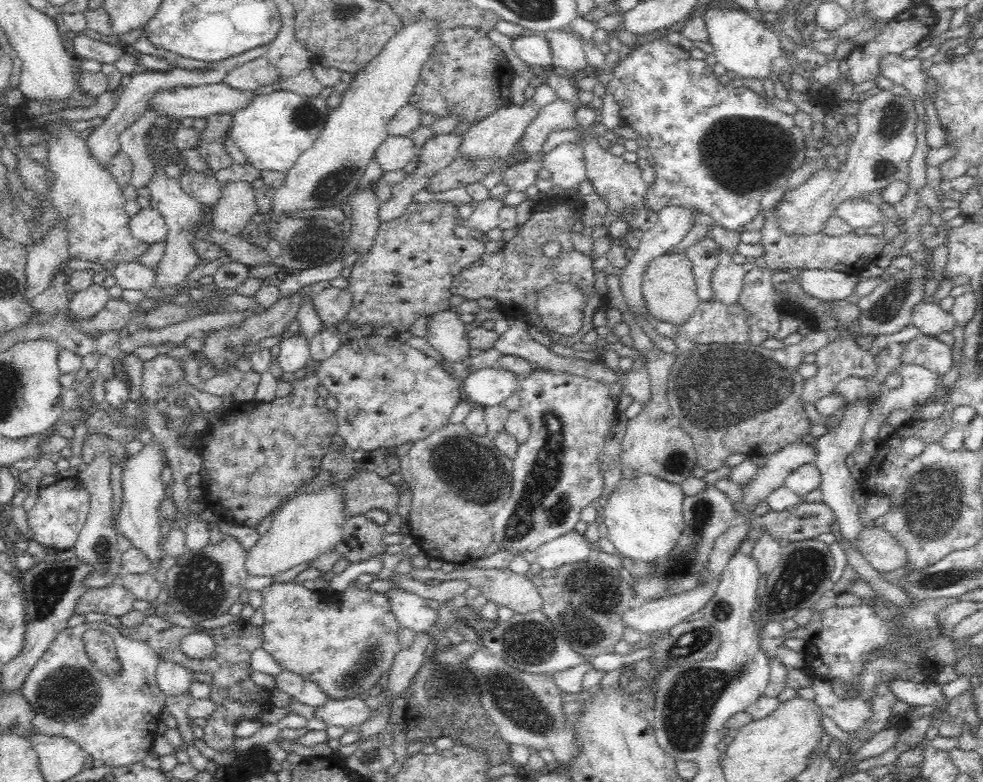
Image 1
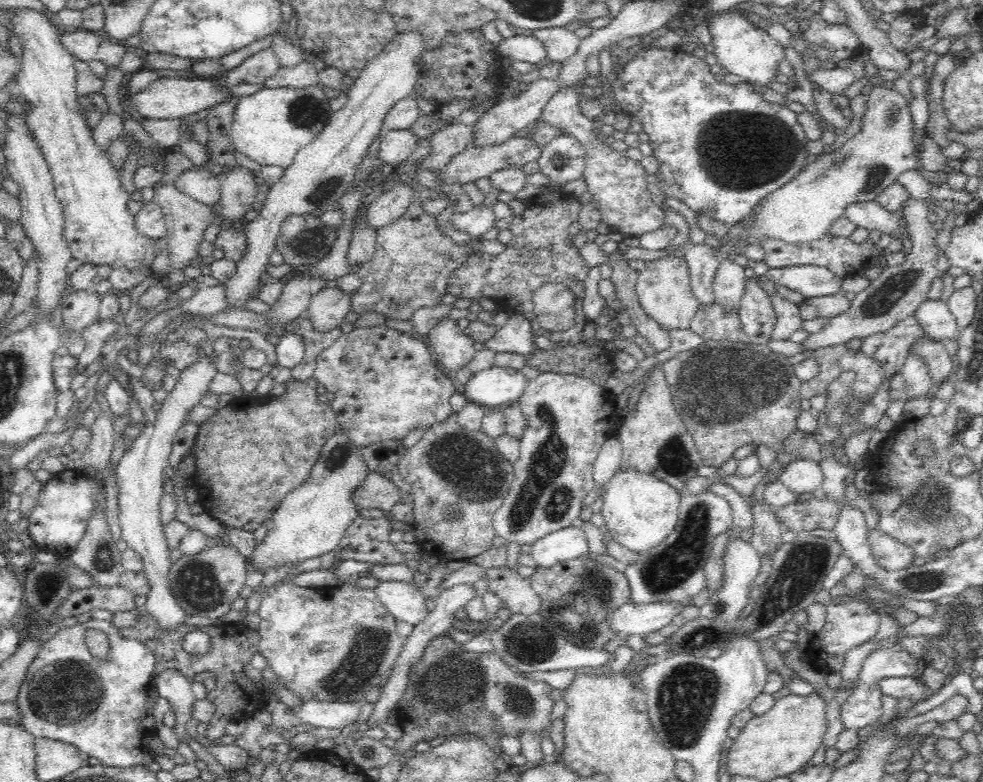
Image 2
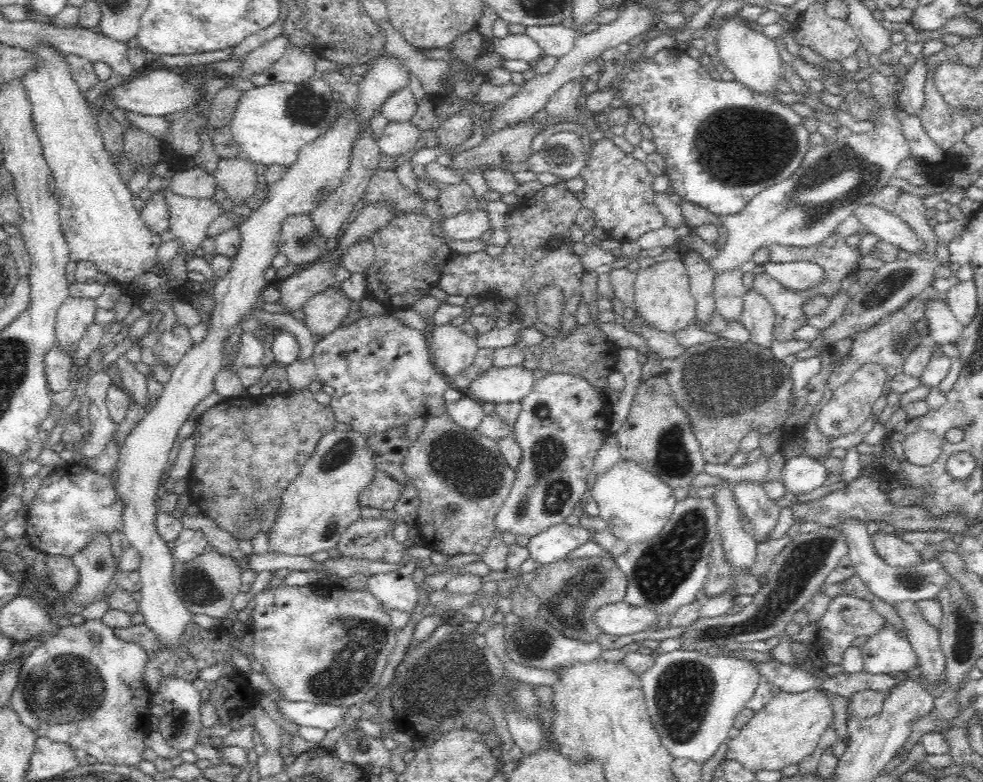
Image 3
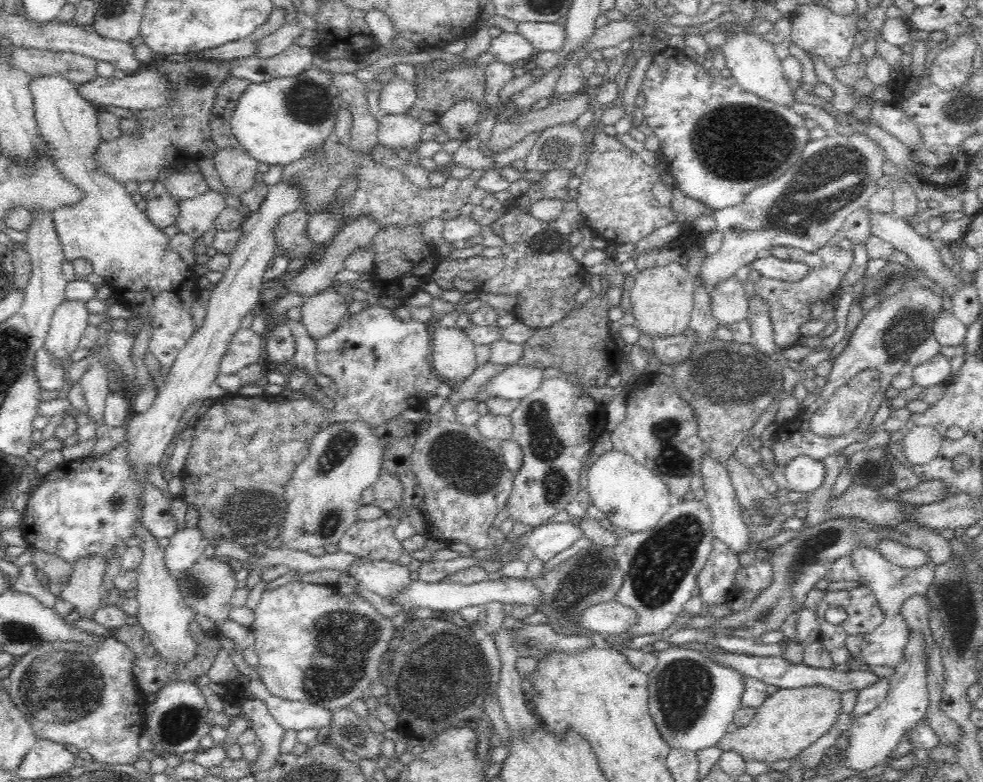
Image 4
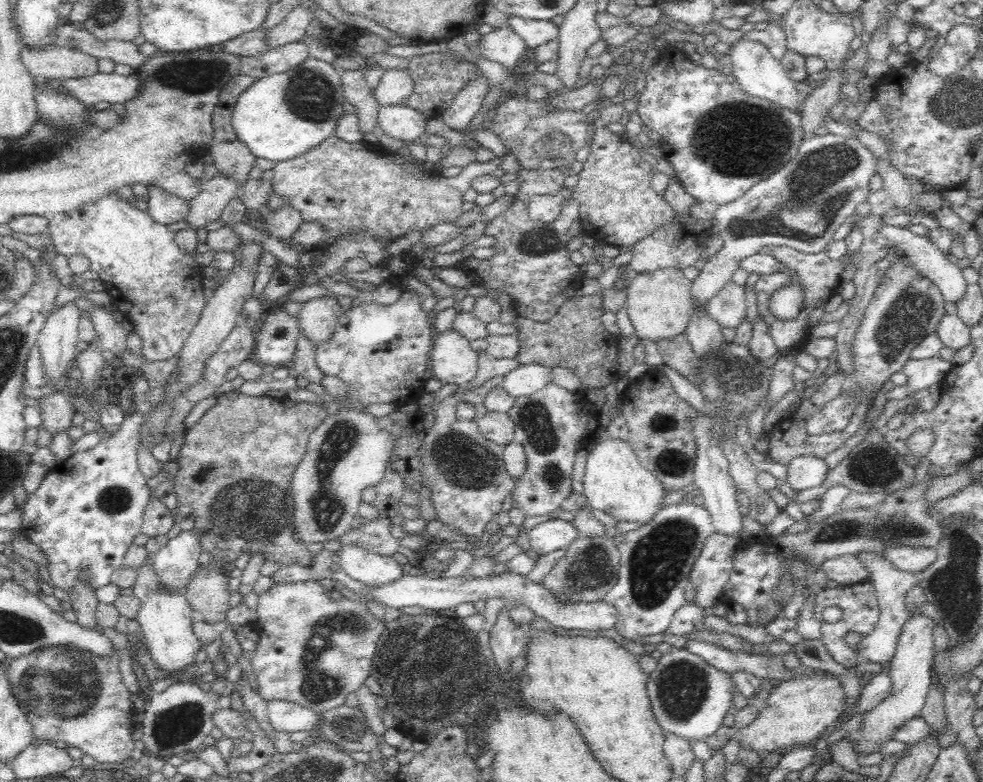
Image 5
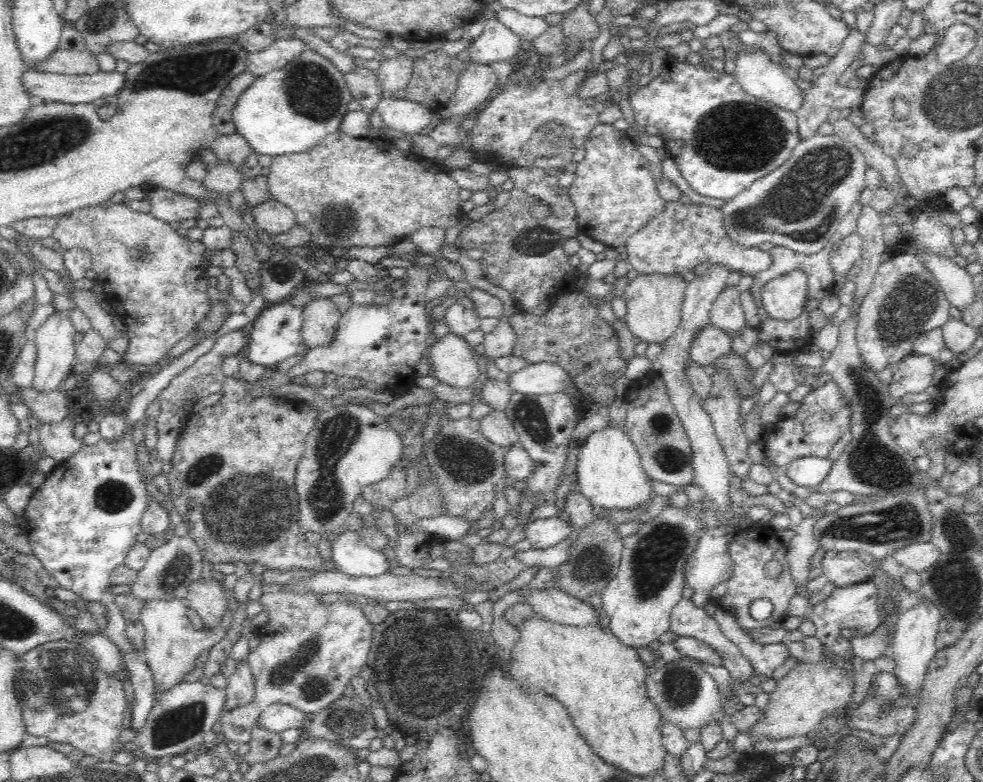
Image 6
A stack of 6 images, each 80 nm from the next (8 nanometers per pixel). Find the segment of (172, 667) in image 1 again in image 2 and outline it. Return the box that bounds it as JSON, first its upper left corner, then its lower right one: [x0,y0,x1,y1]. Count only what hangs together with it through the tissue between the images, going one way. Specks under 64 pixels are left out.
[153,668,196,742]

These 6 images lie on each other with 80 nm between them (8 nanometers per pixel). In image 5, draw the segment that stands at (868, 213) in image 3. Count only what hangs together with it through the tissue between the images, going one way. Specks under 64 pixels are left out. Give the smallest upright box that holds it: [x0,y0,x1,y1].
[879,218,966,303]

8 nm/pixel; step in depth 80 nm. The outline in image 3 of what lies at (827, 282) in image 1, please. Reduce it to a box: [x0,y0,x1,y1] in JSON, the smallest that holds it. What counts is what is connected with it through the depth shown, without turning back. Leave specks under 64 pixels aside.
[764,261,825,291]

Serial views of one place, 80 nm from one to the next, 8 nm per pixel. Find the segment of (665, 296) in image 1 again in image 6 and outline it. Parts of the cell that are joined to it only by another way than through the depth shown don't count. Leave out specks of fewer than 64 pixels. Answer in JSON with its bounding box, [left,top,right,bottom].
[623,274,688,344]

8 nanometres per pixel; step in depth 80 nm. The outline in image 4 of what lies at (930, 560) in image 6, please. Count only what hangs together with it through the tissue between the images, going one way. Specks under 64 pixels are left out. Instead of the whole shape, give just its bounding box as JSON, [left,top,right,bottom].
[876,538,929,568]

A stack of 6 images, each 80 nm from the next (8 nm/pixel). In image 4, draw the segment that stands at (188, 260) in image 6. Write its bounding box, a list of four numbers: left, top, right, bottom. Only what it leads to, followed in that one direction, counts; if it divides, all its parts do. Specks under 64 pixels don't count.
[29,74,201,369]

